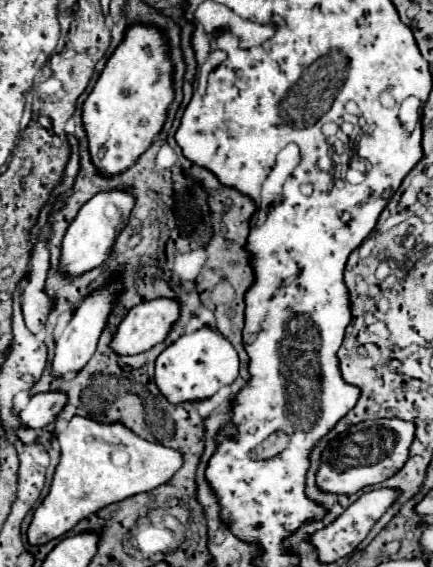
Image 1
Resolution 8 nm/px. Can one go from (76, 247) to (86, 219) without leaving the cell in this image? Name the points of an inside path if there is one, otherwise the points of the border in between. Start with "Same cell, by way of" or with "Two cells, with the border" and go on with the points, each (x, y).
Same cell, by way of (88, 239)

